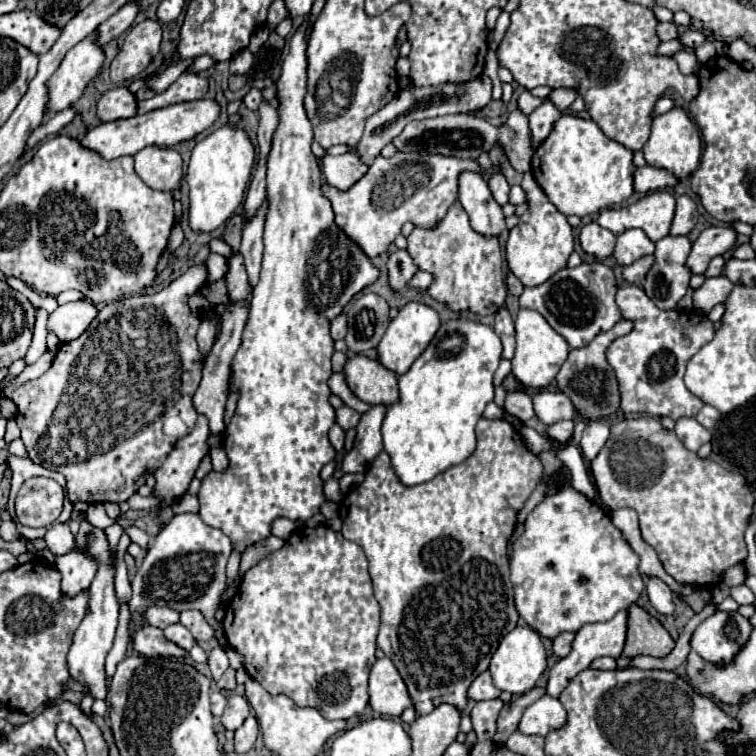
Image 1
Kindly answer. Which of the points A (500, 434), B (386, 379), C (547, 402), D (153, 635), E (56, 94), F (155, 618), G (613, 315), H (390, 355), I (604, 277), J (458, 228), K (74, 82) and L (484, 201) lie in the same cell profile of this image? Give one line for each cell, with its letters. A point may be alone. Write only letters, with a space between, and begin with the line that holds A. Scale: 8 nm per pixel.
A
B
C
D
E K
F
G I
H
J
L

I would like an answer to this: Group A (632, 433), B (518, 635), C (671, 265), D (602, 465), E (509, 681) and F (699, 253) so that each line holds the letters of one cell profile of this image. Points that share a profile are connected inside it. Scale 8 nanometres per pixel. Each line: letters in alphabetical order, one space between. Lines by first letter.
A D
B E
C
F

